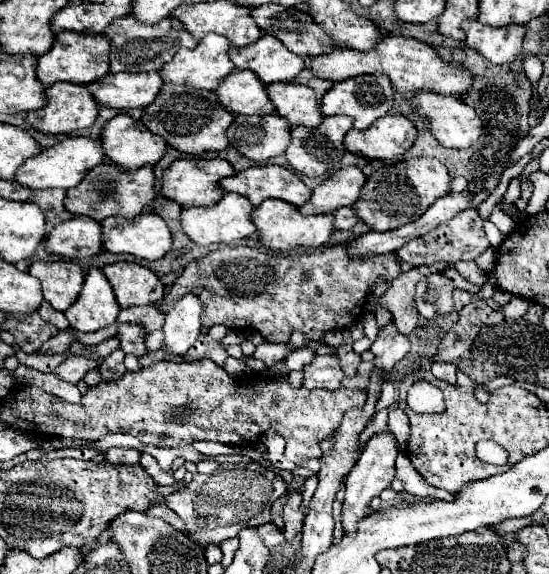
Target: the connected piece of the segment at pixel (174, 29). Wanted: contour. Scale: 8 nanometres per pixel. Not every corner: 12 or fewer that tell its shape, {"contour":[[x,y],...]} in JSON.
{"contour":[[132,16],[102,32],[110,72],[152,72],[182,48],[194,48],[184,26],[154,26]]}

